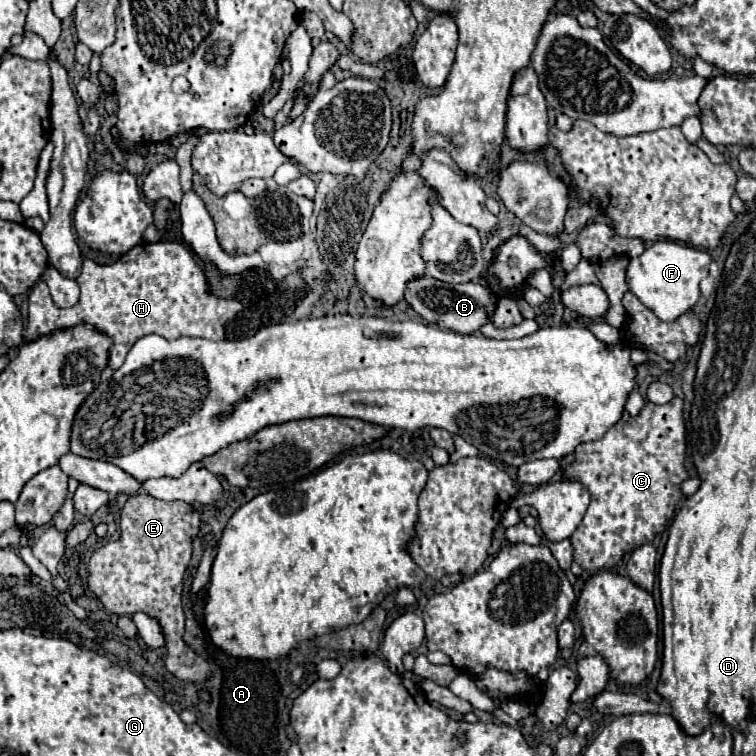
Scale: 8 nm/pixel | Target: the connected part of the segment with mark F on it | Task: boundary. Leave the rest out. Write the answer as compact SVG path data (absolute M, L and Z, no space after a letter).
M655 241L645 251L631 259L627 267L629 291L651 309L661 321L675 321L695 307L699 299L699 283L709 273L711 255L705 249L695 249L677 241Z

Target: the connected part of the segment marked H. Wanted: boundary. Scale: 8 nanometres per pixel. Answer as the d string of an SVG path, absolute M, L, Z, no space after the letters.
M141 243L127 251L121 259L111 265L97 265L85 259L83 271L77 277L81 297L71 309L55 307L45 281L39 279L29 291L29 323L21 345L53 335L59 329L91 325L95 331L111 339L109 363L111 369L119 369L131 345L143 335L155 333L165 339L187 335L219 341L225 337L227 321L243 309L239 299L221 299L209 291L205 271L197 265L193 253L189 253L183 243Z

